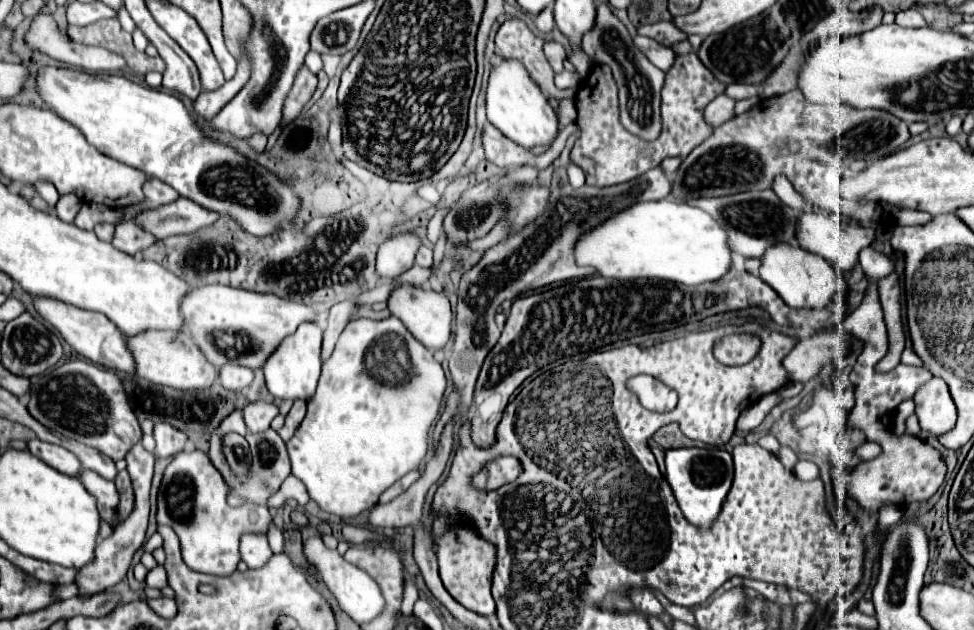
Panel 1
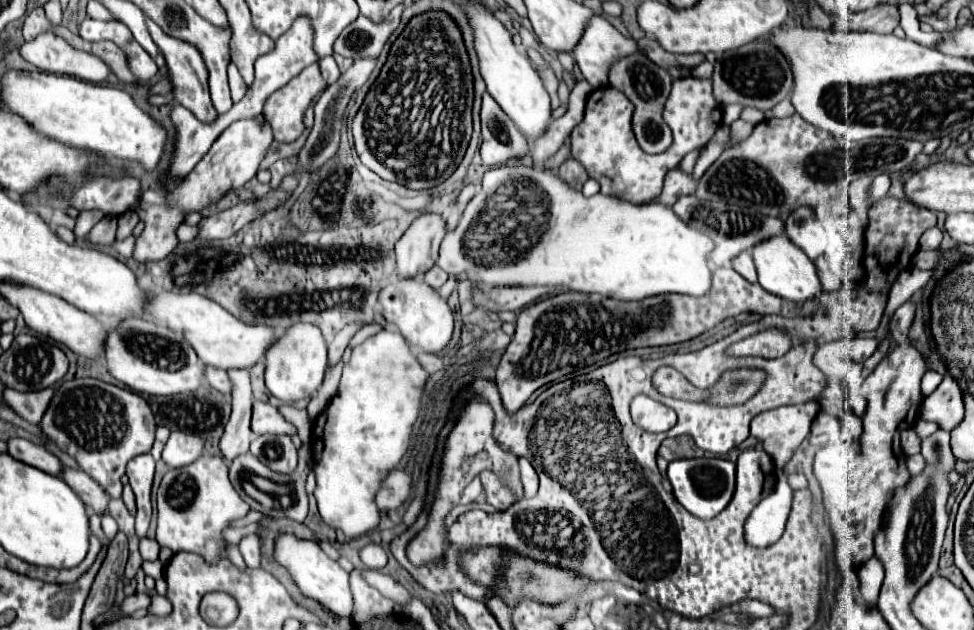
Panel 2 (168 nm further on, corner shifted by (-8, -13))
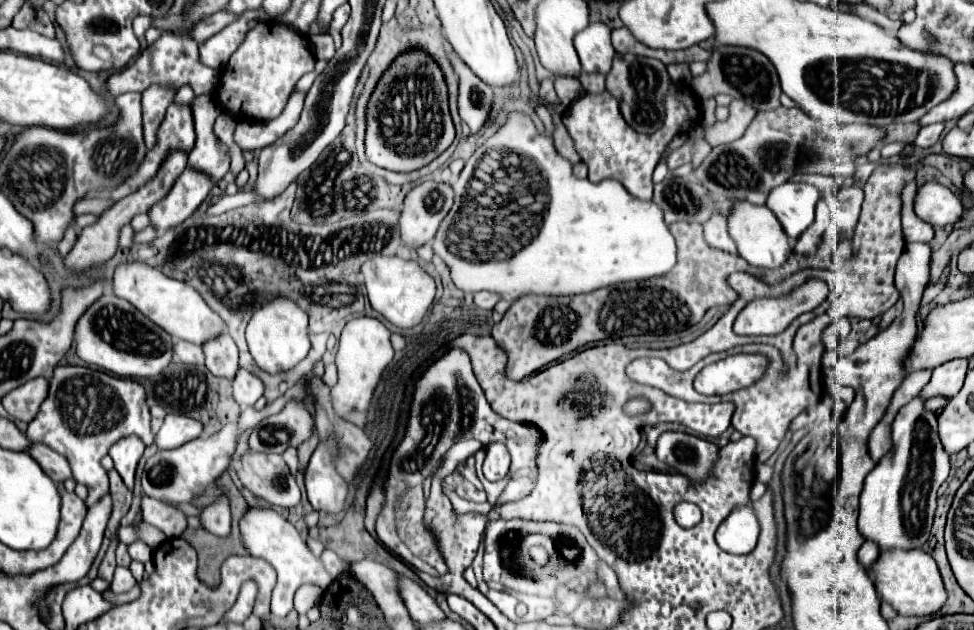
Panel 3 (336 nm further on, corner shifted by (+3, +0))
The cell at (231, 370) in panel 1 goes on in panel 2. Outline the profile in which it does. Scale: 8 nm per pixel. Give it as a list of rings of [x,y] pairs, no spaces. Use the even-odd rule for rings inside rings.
[[[205,367],[205,379],[211,387],[215,387],[221,393],[229,393],[231,391],[231,381],[227,377],[227,373],[223,369],[215,369],[215,367]]]

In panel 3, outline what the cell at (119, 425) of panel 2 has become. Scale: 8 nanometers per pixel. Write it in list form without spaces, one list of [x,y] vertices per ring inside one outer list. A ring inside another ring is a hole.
[[[84,366],[54,368],[48,398],[42,402],[40,412],[26,430],[30,442],[46,444],[70,462],[76,482],[88,488],[86,506],[96,504],[108,494],[108,474],[100,460],[108,454],[110,446],[118,442],[118,438],[130,434],[140,434],[144,444],[154,442],[144,388],[134,380],[116,378]]]

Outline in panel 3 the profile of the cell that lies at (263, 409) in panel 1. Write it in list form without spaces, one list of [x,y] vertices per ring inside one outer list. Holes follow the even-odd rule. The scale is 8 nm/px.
[[[238,370],[234,382],[232,382],[232,388],[234,388],[234,400],[242,406],[242,408],[248,408],[248,406],[254,406],[256,400],[260,398],[260,394],[264,392],[264,386],[262,386],[262,380],[252,376],[250,372],[246,370]]]

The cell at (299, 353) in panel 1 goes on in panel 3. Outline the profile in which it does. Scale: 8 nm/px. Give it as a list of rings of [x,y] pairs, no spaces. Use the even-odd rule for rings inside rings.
[[[272,300],[266,308],[260,308],[256,316],[248,322],[246,340],[252,358],[256,360],[258,368],[266,374],[280,374],[292,370],[298,362],[302,362],[310,350],[308,340],[308,314],[300,310],[292,300]]]

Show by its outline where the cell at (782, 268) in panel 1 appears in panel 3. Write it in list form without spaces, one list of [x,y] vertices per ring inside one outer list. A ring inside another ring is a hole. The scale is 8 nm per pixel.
[[[736,202],[736,212],[732,212],[732,216],[728,216],[728,232],[738,246],[738,254],[754,268],[776,270],[776,268],[784,266],[792,254],[792,244],[768,206]]]

